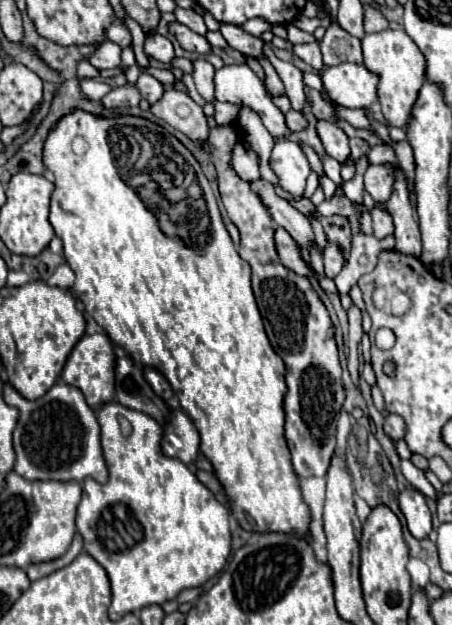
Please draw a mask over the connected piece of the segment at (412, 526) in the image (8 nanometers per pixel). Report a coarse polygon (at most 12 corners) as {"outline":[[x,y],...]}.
{"outline":[[416,489],[400,493],[400,509],[416,539],[432,531],[426,499]]}

